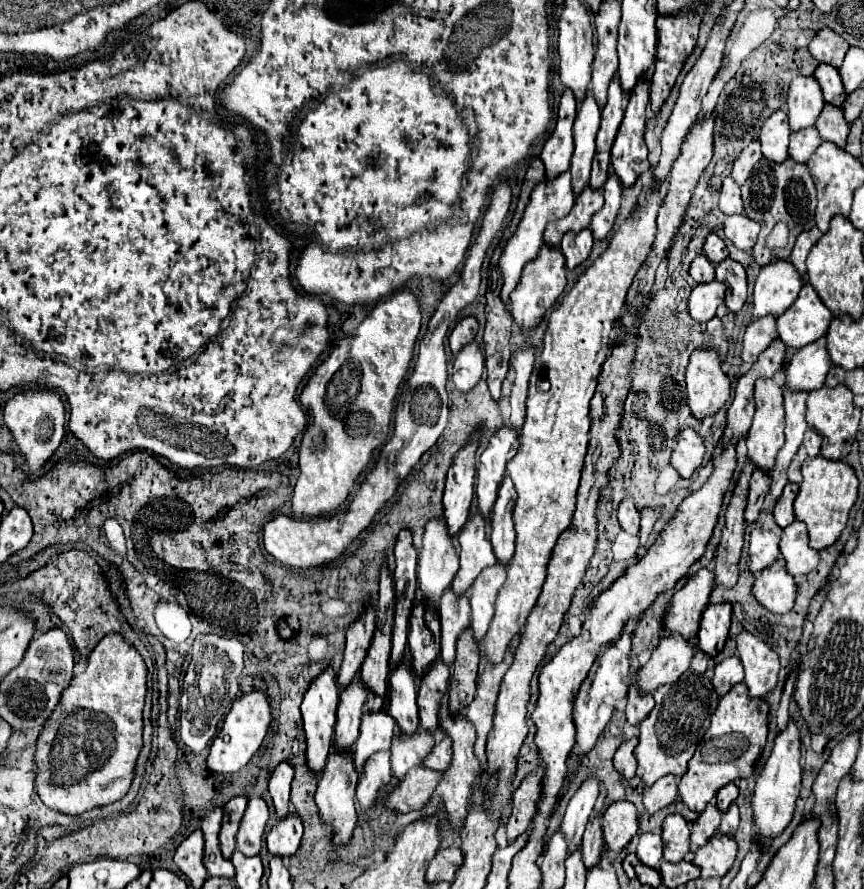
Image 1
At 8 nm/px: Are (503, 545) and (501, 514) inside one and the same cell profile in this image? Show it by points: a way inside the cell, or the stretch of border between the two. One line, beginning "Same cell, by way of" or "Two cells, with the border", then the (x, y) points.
Same cell, by way of (499, 543)

